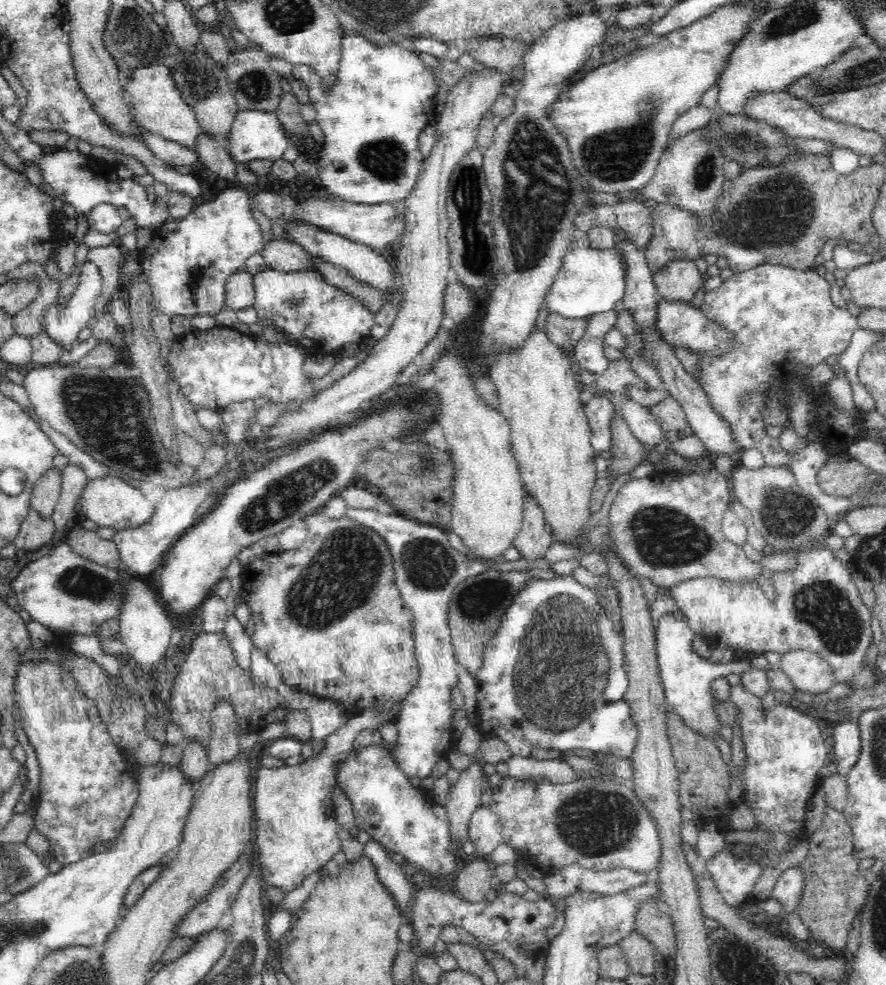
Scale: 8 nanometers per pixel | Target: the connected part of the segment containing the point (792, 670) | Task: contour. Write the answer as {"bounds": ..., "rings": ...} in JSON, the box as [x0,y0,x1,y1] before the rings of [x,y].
{"bounds":[780,650,837,692],"rings":[[[788,650],[781,656],[780,668],[793,686],[802,692],[828,692],[837,682],[832,668],[819,654],[809,650]]]}

